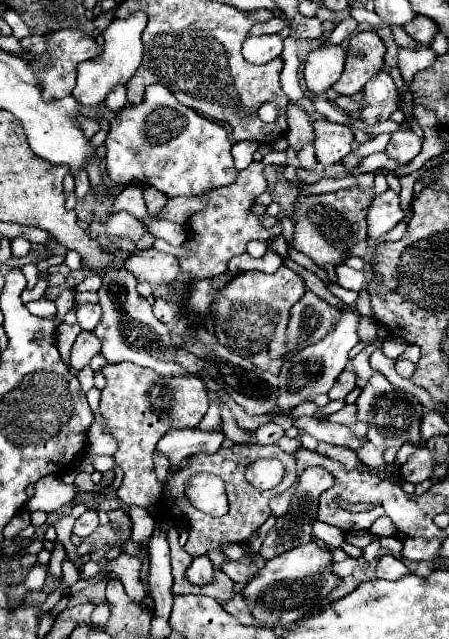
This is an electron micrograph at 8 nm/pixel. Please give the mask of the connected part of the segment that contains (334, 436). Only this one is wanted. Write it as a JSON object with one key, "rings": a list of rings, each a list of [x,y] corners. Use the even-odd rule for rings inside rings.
{"rings":[[[301,416],[295,422],[295,426],[299,430],[305,430],[307,434],[311,434],[317,440],[337,444],[337,446],[347,446],[351,450],[357,450],[367,442],[367,438],[357,438],[351,428],[345,428],[345,424],[333,424],[327,420],[315,420],[309,416]]]}

